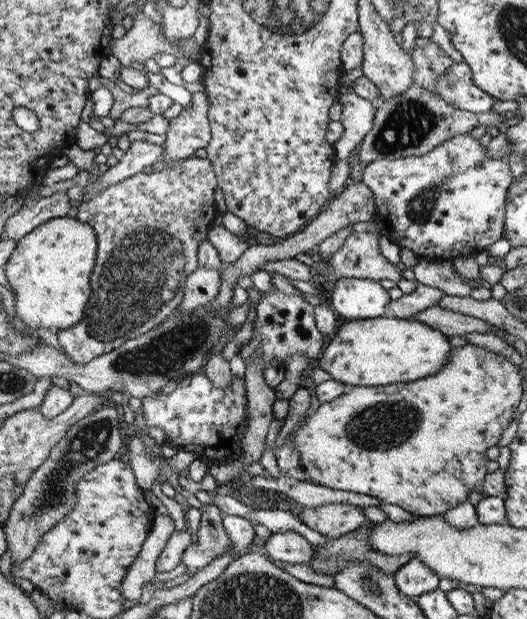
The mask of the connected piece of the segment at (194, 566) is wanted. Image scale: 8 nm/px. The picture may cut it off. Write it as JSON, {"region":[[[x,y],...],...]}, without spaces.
{"region":[[[210,503],[202,506],[202,522],[197,531],[198,542],[191,544],[182,554],[182,561],[187,571],[196,574],[204,569],[212,559],[230,551],[232,542],[223,525],[223,513],[218,507]]]}

